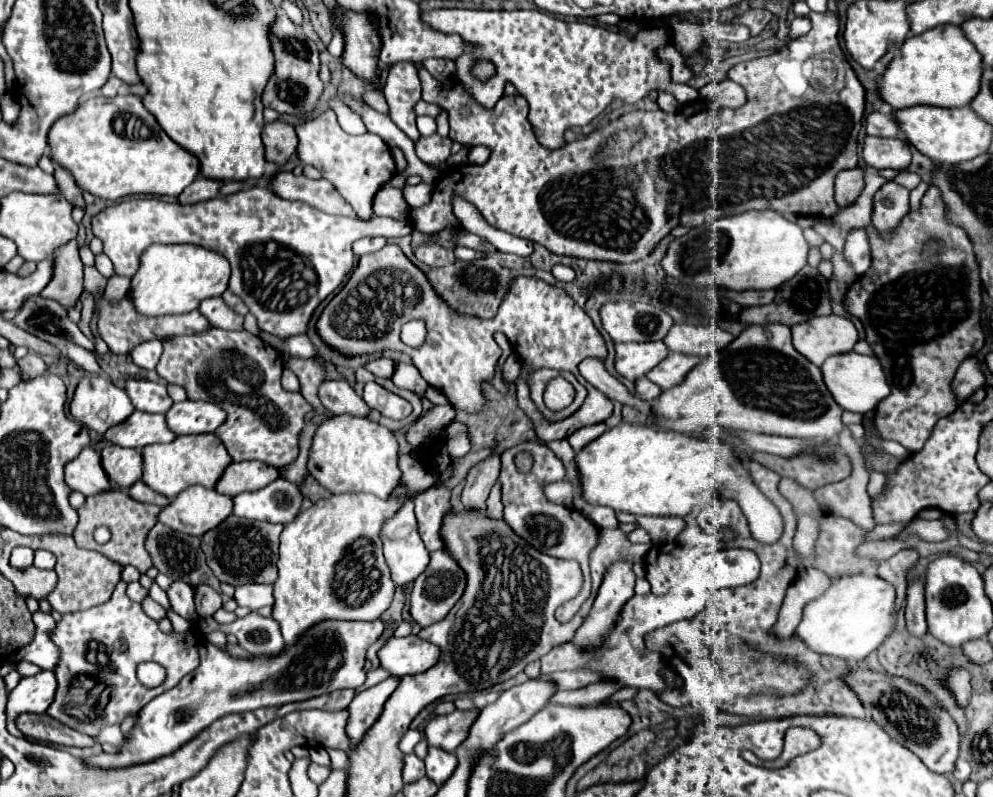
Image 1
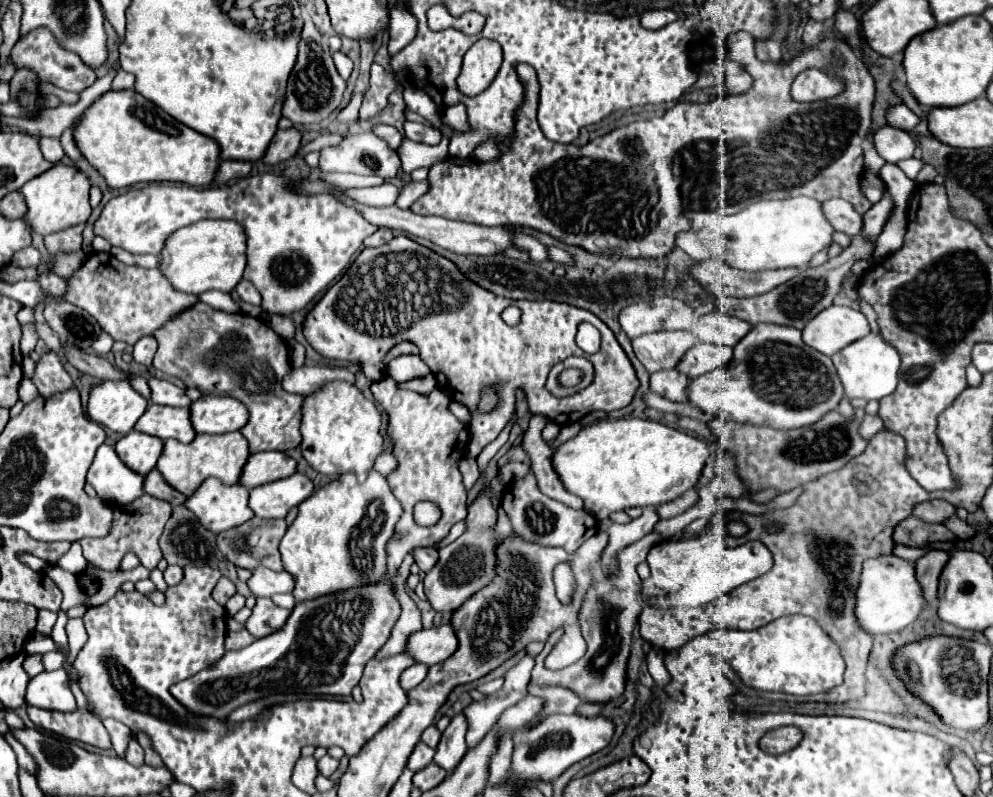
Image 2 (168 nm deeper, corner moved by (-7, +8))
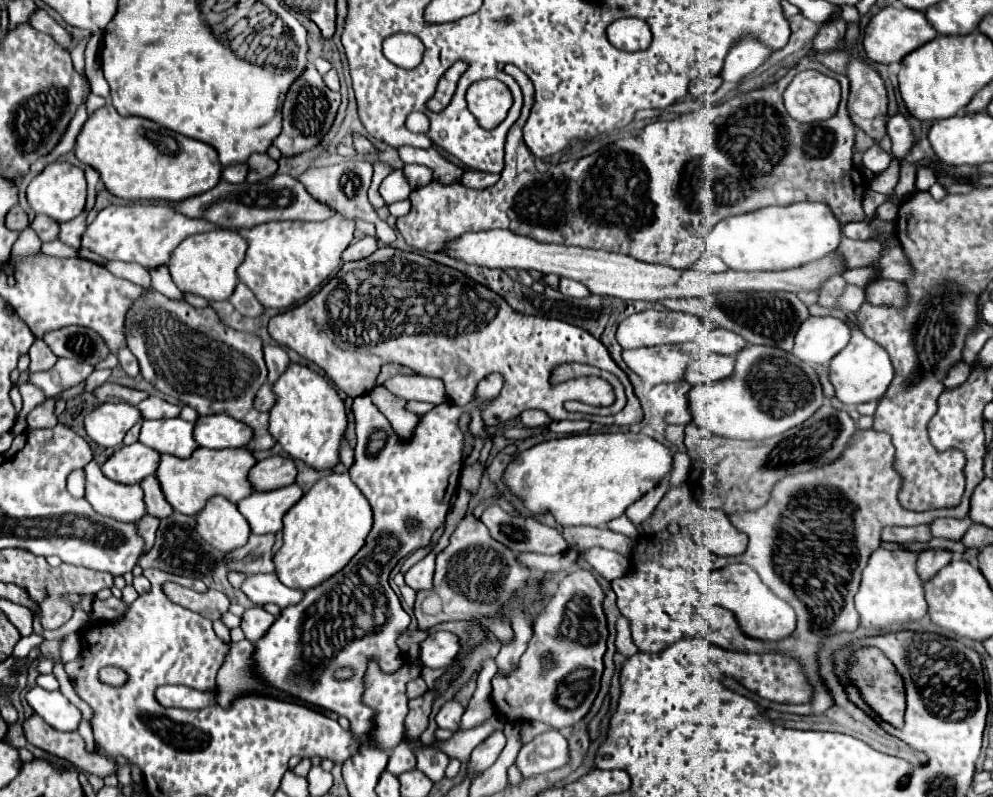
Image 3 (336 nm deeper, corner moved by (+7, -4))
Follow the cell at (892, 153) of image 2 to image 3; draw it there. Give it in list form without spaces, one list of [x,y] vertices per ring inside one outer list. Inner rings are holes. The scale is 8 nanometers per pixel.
[[[880,144],[870,146],[870,148],[864,152],[864,158],[862,158],[862,164],[864,164],[868,170],[872,170],[874,174],[884,172],[884,170],[890,166],[890,162],[892,162],[892,154],[886,152],[886,150],[882,150]]]

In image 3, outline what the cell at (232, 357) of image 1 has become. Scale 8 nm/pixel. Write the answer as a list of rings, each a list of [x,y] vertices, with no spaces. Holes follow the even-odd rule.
[[[150,290],[138,304],[134,304],[126,318],[126,344],[134,352],[134,356],[140,362],[140,374],[154,384],[160,392],[166,396],[172,396],[180,400],[182,404],[192,406],[196,412],[222,412],[228,414],[250,428],[254,428],[252,440],[246,444],[246,450],[258,452],[258,450],[272,450],[276,444],[274,436],[268,432],[268,412],[260,412],[254,408],[254,398],[260,386],[268,378],[264,352],[262,352],[262,340],[256,334],[238,332],[234,328],[228,328],[222,324],[220,316],[212,308],[194,308],[188,302],[176,302],[166,296],[162,296],[156,290]]]

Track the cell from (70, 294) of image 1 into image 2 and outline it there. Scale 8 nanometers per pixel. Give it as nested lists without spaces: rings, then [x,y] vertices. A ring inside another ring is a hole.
[[[76,224],[72,228],[66,228],[64,232],[54,232],[52,236],[46,236],[46,248],[50,254],[58,252],[58,250],[80,250],[82,246],[82,230],[84,230],[84,224]]]

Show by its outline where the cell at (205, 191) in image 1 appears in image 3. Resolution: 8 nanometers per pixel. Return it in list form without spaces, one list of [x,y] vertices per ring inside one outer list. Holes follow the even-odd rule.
[[[246,164],[226,166],[226,168],[222,168],[222,180],[230,182],[230,184],[240,184],[240,182],[246,180],[246,172],[248,172]]]

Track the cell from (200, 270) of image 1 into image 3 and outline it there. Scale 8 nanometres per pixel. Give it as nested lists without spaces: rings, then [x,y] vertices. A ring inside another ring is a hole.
[[[210,230],[182,240],[170,254],[166,268],[172,276],[172,282],[180,288],[180,292],[202,296],[208,302],[220,302],[228,300],[238,284],[236,268],[244,260],[244,252],[246,252],[246,240],[242,236],[236,236],[236,232]]]

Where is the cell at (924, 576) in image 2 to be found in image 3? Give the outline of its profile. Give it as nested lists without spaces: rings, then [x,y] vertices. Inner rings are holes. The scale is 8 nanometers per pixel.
[[[924,550],[918,554],[918,562],[916,562],[916,570],[918,576],[928,582],[934,574],[938,574],[948,562],[950,562],[952,554],[946,550]]]

